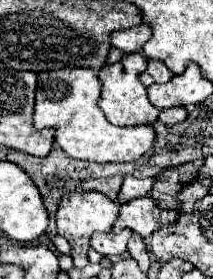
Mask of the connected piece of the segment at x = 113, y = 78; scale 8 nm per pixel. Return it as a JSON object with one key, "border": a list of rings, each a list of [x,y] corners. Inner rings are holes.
{"border":[[[140,53],[124,55],[122,61],[114,65],[106,65],[106,69],[98,71],[98,77],[102,81],[102,97],[100,97],[100,109],[104,111],[106,119],[118,127],[136,127],[136,125],[152,125],[156,121],[164,125],[176,125],[182,123],[188,117],[188,111],[184,107],[170,107],[170,109],[156,109],[146,95],[146,87],[140,81],[140,73],[146,71],[146,57]]]}

